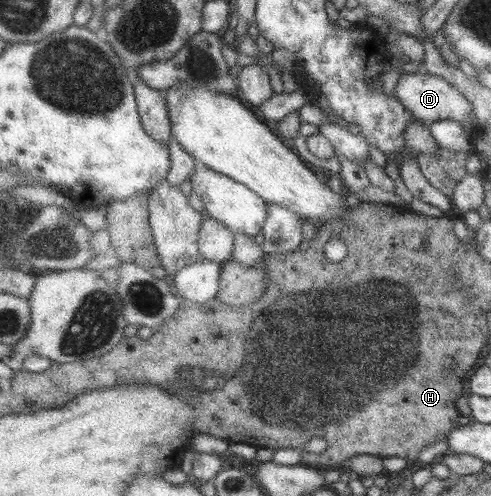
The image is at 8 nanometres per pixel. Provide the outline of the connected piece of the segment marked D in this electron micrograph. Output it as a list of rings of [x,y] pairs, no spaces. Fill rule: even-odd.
[[[402,73],[397,79],[397,83],[394,86],[395,98],[405,107],[405,110],[408,110],[411,113],[411,116],[421,120],[425,123],[430,123],[432,121],[438,120],[454,120],[459,124],[463,124],[466,121],[467,117],[473,118],[472,125],[474,124],[474,114],[472,114],[471,105],[468,104],[467,100],[461,96],[460,92],[457,92],[446,80],[439,76],[434,76],[431,74],[421,74],[421,73],[411,73],[405,74]]]

